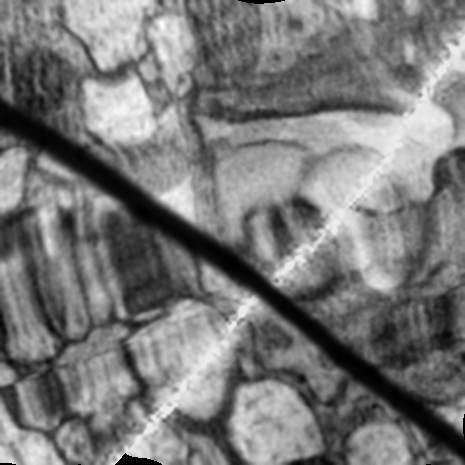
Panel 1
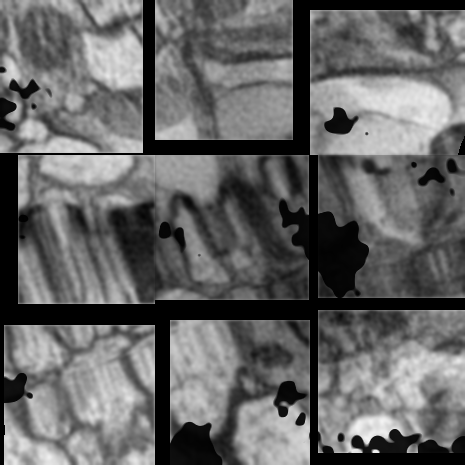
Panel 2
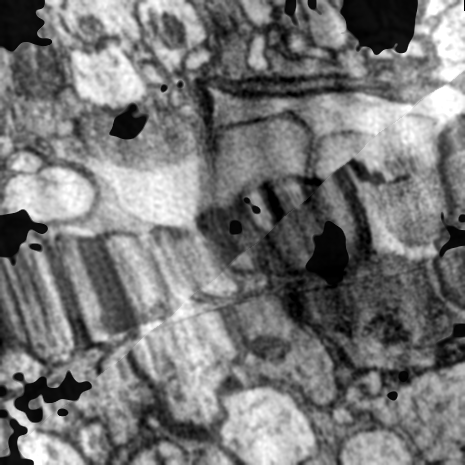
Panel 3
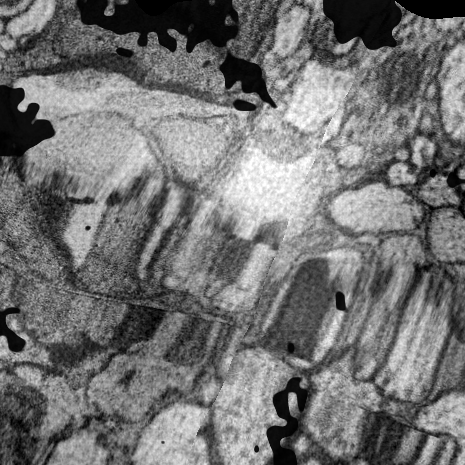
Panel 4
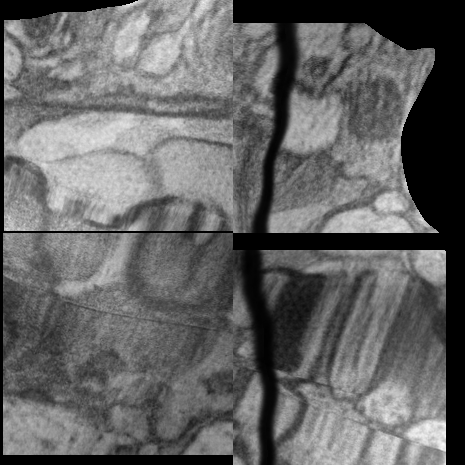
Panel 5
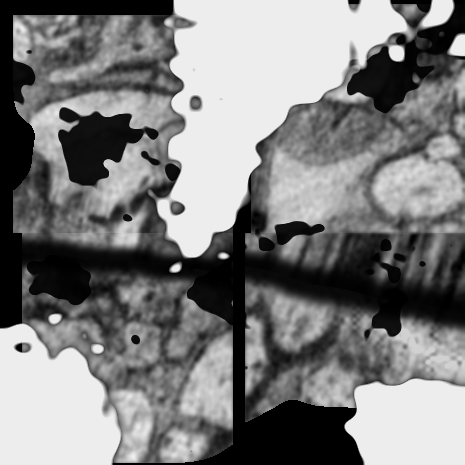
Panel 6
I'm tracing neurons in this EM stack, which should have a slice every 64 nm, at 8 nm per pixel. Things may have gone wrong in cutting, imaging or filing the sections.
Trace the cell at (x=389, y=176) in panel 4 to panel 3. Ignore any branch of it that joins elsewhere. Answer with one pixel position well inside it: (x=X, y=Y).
(x=22, y=160)

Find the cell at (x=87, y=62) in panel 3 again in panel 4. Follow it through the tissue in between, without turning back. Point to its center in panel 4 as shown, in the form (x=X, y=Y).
(x=319, y=93)

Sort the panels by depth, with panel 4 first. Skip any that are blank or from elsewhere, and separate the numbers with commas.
4, 1, 2, 6, 5, 3

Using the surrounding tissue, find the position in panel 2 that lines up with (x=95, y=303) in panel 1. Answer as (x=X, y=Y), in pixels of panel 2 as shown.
(x=112, y=293)

